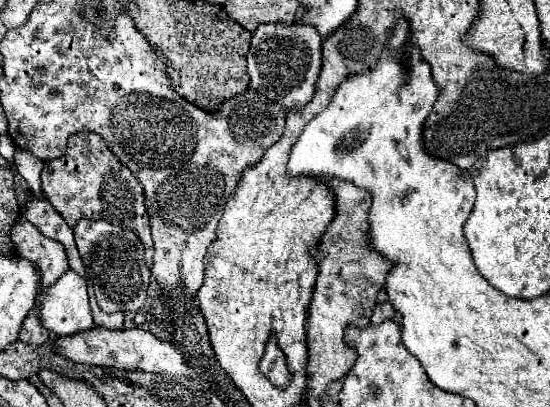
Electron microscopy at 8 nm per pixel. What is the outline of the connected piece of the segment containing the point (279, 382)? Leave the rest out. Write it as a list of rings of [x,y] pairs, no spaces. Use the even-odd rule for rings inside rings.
[[[275,334],[269,336],[269,342],[265,346],[265,354],[259,362],[259,370],[277,388],[287,388],[287,384],[291,384],[291,380],[293,380],[293,374],[287,368],[287,358],[285,358],[283,350],[279,348]]]

